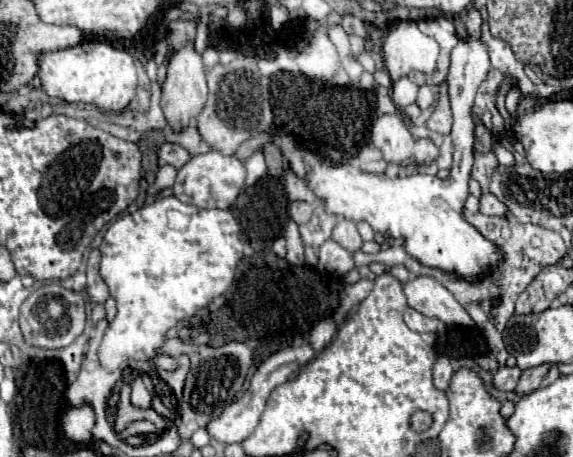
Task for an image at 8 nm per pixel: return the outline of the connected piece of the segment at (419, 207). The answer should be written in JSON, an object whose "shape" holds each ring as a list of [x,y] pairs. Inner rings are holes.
{"shape":[[[468,38],[468,40],[460,40],[456,44],[456,48],[452,50],[452,64],[450,64],[450,72],[448,72],[448,86],[450,86],[450,106],[452,106],[452,118],[454,118],[454,126],[452,126],[452,144],[454,144],[454,162],[452,162],[452,170],[450,176],[446,180],[440,180],[438,176],[424,176],[424,174],[412,174],[412,176],[404,176],[404,178],[388,178],[386,174],[372,174],[372,172],[364,172],[360,170],[354,162],[346,162],[346,164],[332,164],[324,158],[318,158],[312,152],[304,154],[304,164],[306,164],[306,186],[322,200],[324,210],[328,214],[334,216],[342,216],[354,222],[366,220],[374,232],[382,232],[384,236],[392,236],[392,238],[404,238],[404,246],[408,250],[410,256],[414,256],[416,260],[420,260],[426,266],[436,266],[454,274],[460,274],[464,278],[476,280],[478,276],[482,276],[484,272],[488,272],[488,268],[492,268],[494,264],[500,262],[500,252],[494,244],[490,244],[474,226],[470,226],[464,218],[462,218],[462,206],[468,192],[468,180],[470,180],[470,172],[474,166],[474,114],[472,114],[472,106],[474,106],[474,96],[480,88],[480,84],[484,82],[486,74],[490,70],[490,58],[488,58],[488,44],[482,38]]]}

